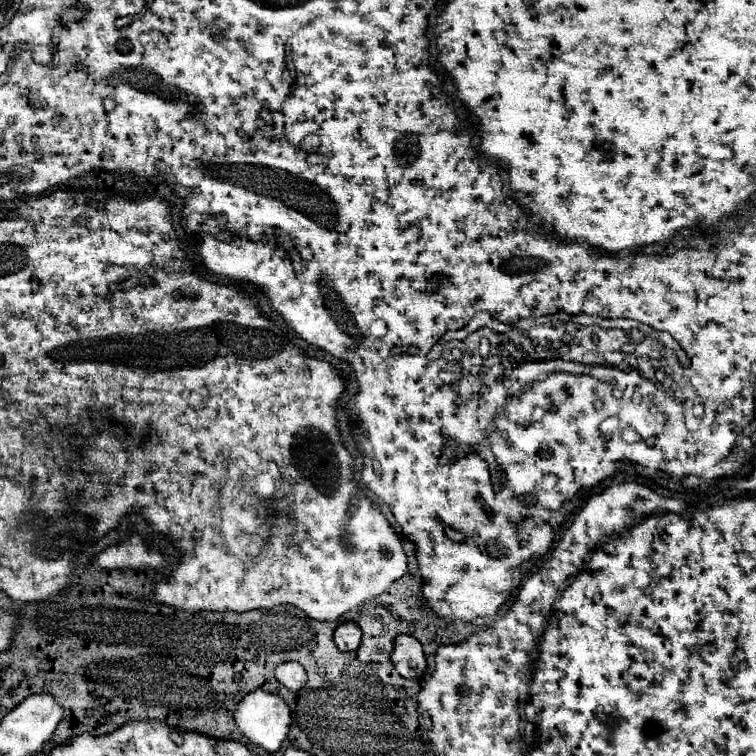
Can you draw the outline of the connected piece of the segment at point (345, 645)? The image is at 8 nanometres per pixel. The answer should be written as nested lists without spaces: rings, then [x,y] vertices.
[[[347,620],[347,622],[341,622],[335,630],[335,644],[339,650],[357,650],[359,644],[361,644],[361,628]]]

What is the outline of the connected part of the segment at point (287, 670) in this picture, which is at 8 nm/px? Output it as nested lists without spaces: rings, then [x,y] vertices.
[[[283,662],[275,668],[275,678],[287,688],[287,690],[301,690],[307,682],[305,668],[299,662]]]

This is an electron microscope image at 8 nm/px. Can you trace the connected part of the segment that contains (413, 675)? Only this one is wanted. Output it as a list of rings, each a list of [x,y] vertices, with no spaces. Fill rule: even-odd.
[[[397,636],[391,660],[397,672],[407,680],[419,680],[427,670],[423,646],[413,636]]]

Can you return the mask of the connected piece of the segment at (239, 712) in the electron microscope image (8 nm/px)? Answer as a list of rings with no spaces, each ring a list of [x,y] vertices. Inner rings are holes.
[[[255,690],[237,704],[233,718],[251,744],[263,746],[267,752],[277,752],[287,738],[291,710],[281,696]]]

